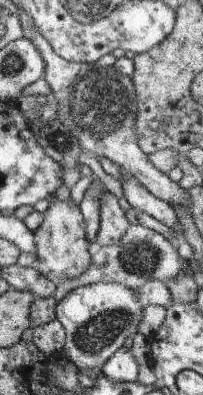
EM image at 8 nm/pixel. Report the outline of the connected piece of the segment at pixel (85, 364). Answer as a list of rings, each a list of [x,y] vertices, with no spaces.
[[[98,282],[74,288],[55,307],[55,314],[65,329],[65,355],[80,370],[102,369],[126,339],[138,333],[143,309],[133,290],[116,282]]]

